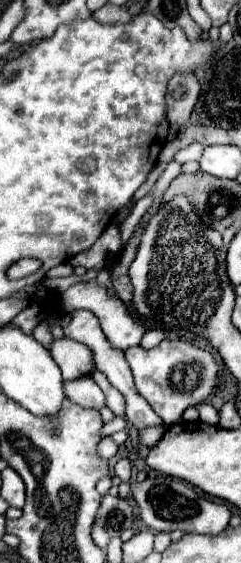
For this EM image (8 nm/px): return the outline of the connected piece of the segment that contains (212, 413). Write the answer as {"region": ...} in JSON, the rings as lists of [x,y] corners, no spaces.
{"region":[[[201,402],[197,408],[199,408],[199,414],[201,414],[203,422],[213,424],[213,426],[219,422],[219,414],[217,414],[217,410],[209,402]]]}

